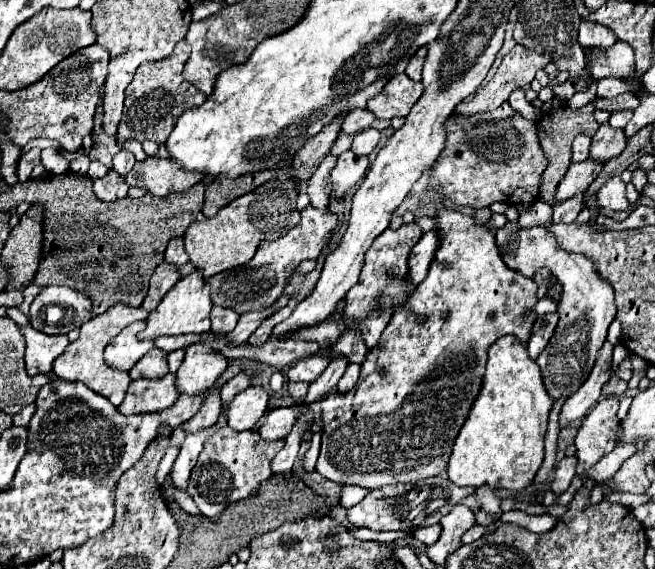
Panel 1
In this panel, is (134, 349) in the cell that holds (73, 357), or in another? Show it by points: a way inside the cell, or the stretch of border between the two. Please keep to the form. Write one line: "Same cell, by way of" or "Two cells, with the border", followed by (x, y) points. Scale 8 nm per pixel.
Two cells, with the border (129, 372), (111, 369), (107, 362), (104, 362), (104, 350), (126, 326), (137, 321), (146, 321)

